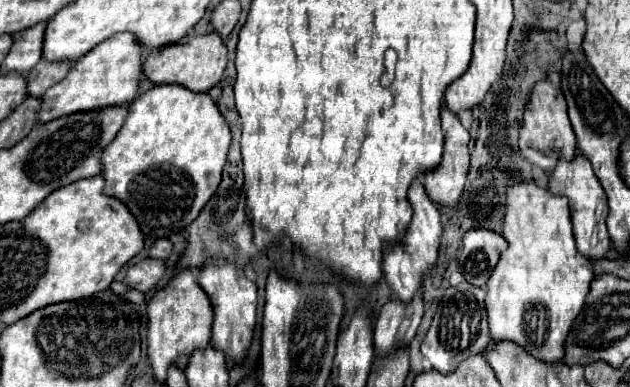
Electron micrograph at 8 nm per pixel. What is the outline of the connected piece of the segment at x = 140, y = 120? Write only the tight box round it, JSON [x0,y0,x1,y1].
[100,84,232,238]

